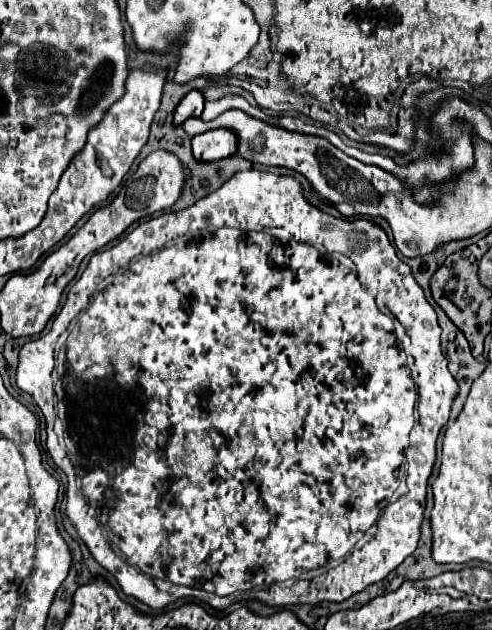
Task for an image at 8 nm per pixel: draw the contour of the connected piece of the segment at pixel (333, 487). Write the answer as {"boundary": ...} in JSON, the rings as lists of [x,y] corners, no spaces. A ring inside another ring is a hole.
{"boundary":[[[250,169],[250,171],[240,171],[240,173],[236,173],[236,175],[234,175],[234,177],[232,177],[232,179],[228,179],[228,181],[226,181],[226,183],[224,183],[224,185],[222,185],[222,187],[220,187],[220,189],[216,189],[216,191],[214,191],[214,193],[210,193],[210,195],[208,195],[208,197],[202,197],[202,199],[200,199],[200,201],[196,201],[196,203],[194,203],[194,205],[192,205],[192,207],[186,207],[186,209],[180,209],[180,211],[172,211],[172,213],[162,213],[162,215],[160,215],[160,217],[154,217],[154,219],[150,219],[150,221],[146,221],[146,223],[142,223],[142,225],[138,225],[138,227],[136,227],[136,229],[134,229],[134,231],[132,231],[132,233],[128,233],[128,235],[126,235],[126,237],[124,237],[124,239],[122,239],[122,241],[120,241],[120,243],[118,243],[118,245],[114,245],[114,247],[110,247],[110,249],[106,249],[106,251],[98,251],[98,253],[94,253],[94,255],[92,255],[92,259],[90,259],[90,263],[88,263],[88,267],[86,267],[86,271],[84,271],[84,273],[82,273],[82,277],[80,277],[80,279],[78,279],[78,281],[76,281],[76,283],[74,283],[74,285],[72,285],[72,289],[70,289],[70,293],[68,293],[68,299],[66,299],[66,305],[64,305],[64,307],[62,307],[62,311],[60,311],[60,313],[58,313],[58,315],[56,315],[56,319],[54,319],[54,323],[52,323],[52,329],[50,329],[50,333],[46,333],[46,335],[42,335],[42,337],[40,337],[40,339],[36,339],[36,341],[28,341],[28,343],[26,343],[26,345],[24,345],[24,347],[22,347],[22,349],[20,349],[20,361],[18,361],[18,369],[16,369],[16,385],[18,385],[18,387],[20,387],[20,389],[22,389],[22,391],[24,391],[24,393],[28,393],[28,395],[32,395],[32,397],[34,397],[34,401],[36,401],[36,405],[38,405],[38,407],[40,407],[40,409],[42,409],[42,413],[44,413],[44,419],[46,419],[46,431],[48,431],[48,453],[50,453],[50,457],[52,457],[52,459],[54,459],[54,463],[56,463],[56,465],[58,465],[58,469],[62,469],[62,471],[64,471],[64,473],[65,473],[65,475],[66,475],[66,477],[68,477],[68,489],[66,489],[66,495],[68,495],[68,507],[66,507],[66,515],[68,515],[68,517],[70,517],[70,521],[72,521],[72,523],[74,523],[74,525],[76,525],[76,529],[78,529],[78,533],[80,533],[80,539],[82,539],[82,541],[84,541],[84,543],[86,543],[86,547],[88,547],[88,551],[90,551],[90,553],[92,553],[92,557],[94,557],[94,559],[96,559],[96,561],[98,561],[98,563],[100,563],[100,565],[102,565],[102,567],[104,567],[104,569],[106,569],[106,571],[110,571],[110,573],[112,573],[112,575],[114,575],[114,579],[116,579],[116,581],[118,581],[118,585],[120,585],[120,589],[122,589],[122,591],[124,591],[124,595],[130,595],[130,597],[134,597],[134,599],[138,599],[138,601],[142,601],[142,603],[146,603],[146,605],[148,605],[148,607],[150,607],[150,609],[162,609],[162,607],[166,607],[166,605],[168,605],[168,603],[172,603],[172,597],[170,597],[170,595],[166,595],[166,593],[162,593],[162,591],[158,591],[158,589],[156,589],[156,587],[154,587],[154,581],[152,581],[152,579],[150,579],[150,577],[154,577],[154,579],[166,579],[166,581],[170,581],[170,583],[174,583],[174,585],[186,585],[186,587],[198,587],[198,589],[204,589],[204,591],[212,591],[212,593],[216,593],[216,595],[220,595],[220,597],[226,597],[226,595],[232,595],[232,593],[236,593],[236,591],[250,591],[250,589],[254,589],[254,587],[268,587],[268,585],[272,585],[272,583],[284,583],[284,581],[288,581],[288,579],[298,579],[298,577],[300,577],[300,575],[302,575],[302,573],[306,573],[306,571],[312,571],[312,569],[326,569],[326,571],[324,571],[324,573],[320,573],[320,575],[316,575],[316,577],[314,577],[314,579],[312,579],[312,581],[302,581],[302,579],[298,579],[298,581],[294,581],[294,585],[292,585],[292,587],[286,587],[286,589],[280,589],[280,585],[272,585],[272,587],[270,587],[270,589],[262,589],[262,591],[252,591],[252,597],[250,597],[250,599],[256,599],[256,601],[260,601],[260,603],[264,603],[264,605],[272,605],[272,607],[286,607],[286,605],[290,605],[290,603],[284,603],[284,599],[288,599],[288,601],[292,601],[292,597],[294,597],[294,593],[296,593],[296,595],[298,595],[298,601],[300,601],[300,603],[296,603],[296,605],[304,605],[304,603],[308,603],[308,605],[316,605],[316,603],[322,603],[322,601],[334,601],[334,603],[340,603],[340,601],[346,601],[346,599],[348,599],[348,597],[352,597],[352,595],[354,595],[354,593],[360,593],[360,591],[364,591],[364,589],[366,589],[366,587],[368,587],[368,585],[374,585],[374,583],[378,583],[378,581],[382,581],[382,579],[384,579],[384,577],[386,577],[386,575],[388,575],[388,573],[390,573],[390,571],[394,571],[394,569],[396,569],[396,567],[398,567],[398,565],[400,565],[400,563],[402,563],[402,561],[404,561],[404,559],[406,559],[406,557],[410,557],[410,555],[412,555],[412,553],[414,553],[414,549],[416,549],[416,545],[418,545],[418,539],[420,539],[420,523],[422,523],[422,519],[424,519],[424,501],[426,501],[426,487],[428,487],[428,477],[430,477],[430,473],[432,473],[432,465],[434,465],[434,459],[436,459],[436,439],[438,439],[438,433],[440,433],[440,429],[442,429],[442,427],[444,427],[444,423],[446,423],[446,421],[448,421],[448,415],[450,415],[450,405],[452,405],[452,399],[454,399],[454,397],[456,397],[456,393],[458,393],[458,385],[456,385],[456,381],[454,381],[454,377],[452,377],[452,375],[450,375],[450,371],[448,371],[448,367],[446,367],[446,365],[448,365],[448,361],[446,361],[446,357],[444,357],[444,353],[442,353],[442,349],[440,349],[440,325],[438,325],[438,321],[436,321],[436,313],[434,313],[434,309],[432,309],[432,307],[430,307],[430,303],[428,303],[428,301],[426,301],[426,297],[424,297],[424,291],[422,291],[422,289],[420,289],[420,285],[418,285],[418,283],[416,283],[416,281],[414,281],[414,277],[412,277],[412,273],[410,273],[410,267],[408,267],[408,265],[406,265],[406,263],[402,263],[402,261],[400,261],[400,259],[398,259],[398,255],[396,255],[396,249],[394,249],[394,247],[392,247],[392,243],[390,243],[390,241],[388,241],[388,237],[386,237],[386,233],[384,233],[384,231],[382,231],[382,229],[380,229],[380,227],[378,227],[378,225],[374,225],[374,223],[372,223],[372,221],[368,221],[368,219],[354,219],[354,221],[346,221],[346,219],[334,219],[334,217],[332,217],[332,215],[326,215],[326,213],[322,213],[322,211],[320,211],[320,209],[316,209],[316,207],[312,207],[312,205],[310,205],[310,203],[308,203],[308,201],[306,201],[306,199],[304,199],[304,197],[302,197],[302,191],[300,191],[300,185],[298,185],[298,183],[296,183],[296,179],[294,179],[294,177],[280,177],[280,175],[274,175],[274,173],[268,173],[268,171],[260,171],[260,169]],[[322,251],[324,251],[324,257],[326,257],[326,259],[302,259],[302,253],[322,253]],[[330,253],[340,253],[340,255],[344,255],[344,257],[348,257],[348,259],[352,259],[352,263],[354,263],[354,265],[356,265],[356,267],[358,267],[358,273],[354,273],[354,269],[350,269],[350,265],[346,265],[346,259],[344,259],[344,257],[340,257],[340,255],[338,255],[338,259],[330,259]],[[374,291],[376,291],[376,293],[380,293],[380,295],[382,295],[382,301],[384,301],[384,303],[386,303],[386,307],[388,307],[388,309],[390,309],[390,311],[392,311],[392,313],[394,313],[394,317],[396,317],[396,319],[398,319],[398,321],[400,321],[400,323],[402,323],[402,325],[404,325],[404,327],[406,327],[406,329],[408,329],[408,337],[410,337],[410,341],[412,341],[412,349],[410,349],[410,353],[406,353],[406,349],[404,349],[404,345],[402,345],[402,341],[400,341],[400,339],[398,339],[398,337],[396,337],[396,333],[394,333],[394,323],[392,323],[392,319],[390,319],[390,317],[388,317],[388,315],[384,315],[384,313],[382,313],[382,311],[380,311],[380,309],[378,309],[378,305],[376,305],[376,299],[374,299]],[[74,317],[76,317],[76,319],[78,319],[78,321],[74,321],[74,325],[72,325],[72,329],[70,329],[70,335],[68,335],[68,339],[66,339],[66,343],[64,343],[64,345],[62,345],[62,347],[60,347],[60,351],[58,351],[58,355],[56,355],[56,365],[54,365],[54,345],[56,345],[56,341],[58,341],[58,337],[60,337],[60,335],[62,335],[62,329],[68,329],[68,325],[70,325],[70,321],[72,321],[72,319],[74,319]],[[410,355],[412,355],[412,357],[414,357],[414,365],[412,365],[412,369],[414,369],[414,379],[412,379],[412,371],[410,371],[410,367],[408,367],[408,357],[410,357]],[[54,367],[56,367],[56,373],[58,373],[58,381],[60,381],[60,385],[62,385],[62,389],[64,389],[64,403],[66,403],[66,415],[68,415],[68,435],[70,435],[70,439],[72,439],[72,443],[74,443],[74,445],[76,445],[76,451],[78,451],[78,464],[76,464],[76,463],[72,463],[72,462],[71,462],[71,460],[70,460],[70,461],[68,461],[68,457],[66,457],[66,455],[64,455],[64,449],[62,449],[62,447],[60,447],[60,445],[58,445],[58,439],[56,439],[56,433],[54,433],[54,431],[52,431],[52,425],[54,425],[54,419],[56,419],[56,413],[54,413],[54,389],[52,389],[52,369],[54,369]],[[404,473],[406,473],[406,495],[400,495],[400,497],[398,497],[398,499],[396,499],[396,501],[398,501],[398,503],[396,503],[396,501],[394,501],[394,503],[390,503],[390,499],[392,499],[392,495],[394,495],[394,491],[396,491],[396,489],[398,489],[398,487],[400,487],[400,491],[402,491],[402,489],[404,489]],[[366,531],[367,531],[367,532],[368,532],[368,533],[369,533],[369,534],[375,534],[375,533],[376,533],[376,537],[374,537],[374,539],[372,539],[372,541],[370,541],[370,540],[367,540],[367,541],[366,541]],[[110,543],[111,543],[111,544],[114,544],[114,545],[116,545],[116,547],[118,547],[118,549],[120,549],[120,551],[122,551],[122,555],[124,555],[124,557],[126,557],[126,561],[128,561],[128,563],[126,563],[126,561],[122,561],[122,557],[118,557],[118,555],[116,555],[116,553],[114,553],[114,551],[112,551],[112,547],[110,547],[110,545],[111,545],[111,544],[110,544]]]}

